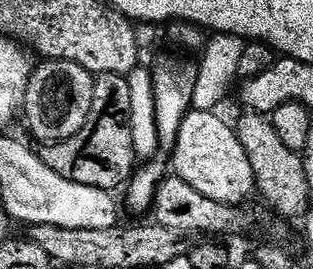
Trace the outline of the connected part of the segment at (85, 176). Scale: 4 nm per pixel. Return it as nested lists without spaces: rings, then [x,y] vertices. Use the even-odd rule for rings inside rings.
[[[102,74],[98,78],[94,106],[90,110],[90,118],[86,118],[86,126],[82,126],[82,130],[78,130],[71,140],[52,142],[41,147],[39,154],[42,162],[54,170],[54,174],[62,174],[62,178],[70,178],[70,182],[78,182],[78,186],[94,186],[110,193],[115,193],[116,188],[123,189],[138,167],[134,141],[130,138],[128,77]]]

